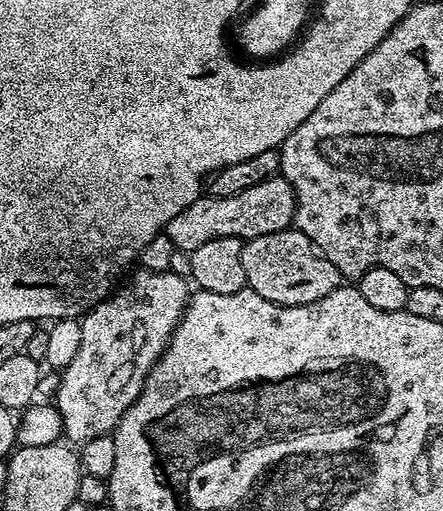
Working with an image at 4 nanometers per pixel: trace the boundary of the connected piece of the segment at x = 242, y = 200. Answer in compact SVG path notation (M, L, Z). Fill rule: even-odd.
M269 177L232 196L201 197L194 200L190 206L182 209L182 213L178 213L178 217L174 217L174 221L168 223L166 234L176 246L177 252L191 253L198 249L198 245L206 245L206 241L214 241L218 237L247 241L266 233L289 230L293 223L294 200L291 187L282 177Z

